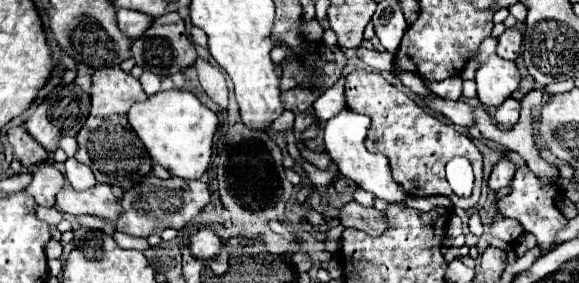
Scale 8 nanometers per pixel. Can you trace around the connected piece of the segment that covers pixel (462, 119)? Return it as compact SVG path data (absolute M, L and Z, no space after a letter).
M428 98L424 102L428 104L428 108L446 116L452 124L458 124L458 126L464 126L464 128L474 126L474 110L472 110L472 106L468 106L462 100L452 102L452 100L442 100L442 98L438 98L438 100Z

